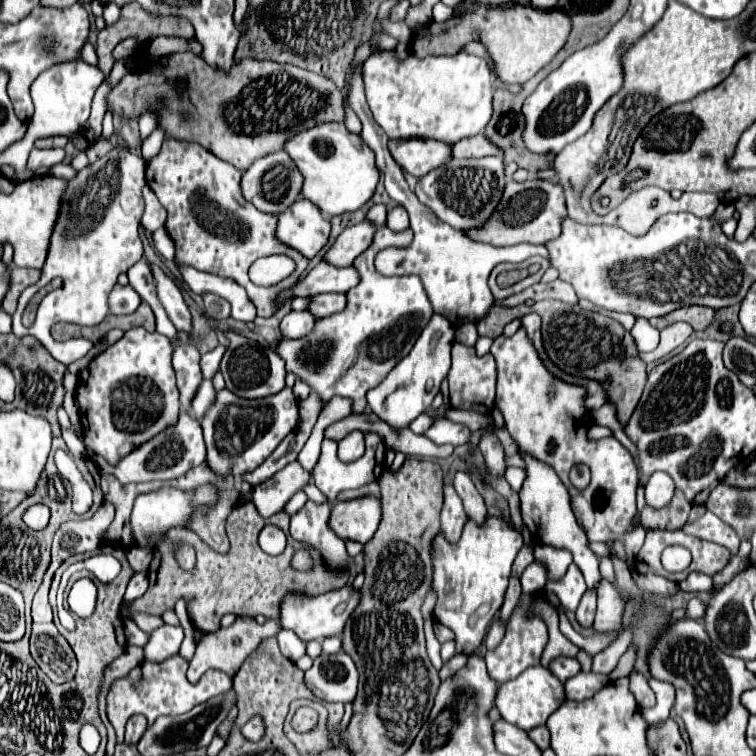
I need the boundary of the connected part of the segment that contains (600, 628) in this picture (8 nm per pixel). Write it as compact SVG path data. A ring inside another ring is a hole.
M604 581L598 591L598 611L594 631L596 633L618 631L622 627L622 615L624 615L624 601L620 599L618 591L608 581Z

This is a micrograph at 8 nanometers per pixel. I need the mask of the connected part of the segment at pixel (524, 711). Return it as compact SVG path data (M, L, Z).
M542 665L530 667L528 671L520 673L516 679L502 683L498 687L498 693L496 693L496 707L498 707L500 715L508 723L512 723L524 731L530 731L538 725L544 725L546 719L552 715L552 711L556 711L556 707L560 707L560 703L564 703L564 687Z

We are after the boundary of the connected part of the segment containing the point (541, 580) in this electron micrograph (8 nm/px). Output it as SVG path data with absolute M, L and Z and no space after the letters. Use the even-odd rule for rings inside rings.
M530 563L524 569L520 581L522 581L522 591L540 591L546 585L546 569L540 563Z

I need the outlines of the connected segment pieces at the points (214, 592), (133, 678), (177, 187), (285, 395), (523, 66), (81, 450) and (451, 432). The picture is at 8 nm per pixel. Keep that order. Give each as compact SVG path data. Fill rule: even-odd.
M242 503L232 509L232 515L226 521L226 533L230 537L230 551L228 553L216 553L210 549L194 531L174 527L170 529L170 541L186 541L196 549L198 563L192 571L184 571L178 567L172 549L162 545L162 551L156 553L156 559L160 559L160 567L156 571L156 583L150 583L150 589L144 595L130 603L132 612L144 612L150 615L162 616L166 609L172 609L178 597L186 597L186 607L190 613L190 621L198 631L216 631L220 629L220 619L226 613L234 615L264 615L266 619L278 619L280 611L280 599L290 591L300 591L308 595L318 595L330 589L340 589L348 583L348 569L346 571L328 571L324 567L316 567L314 571L294 571L290 567L290 559L298 549L304 549L304 543L292 539L288 535L288 545L282 555L268 555L258 545L258 533L266 523L278 523L278 527L286 529L288 535L288 523L290 515L276 513L268 519L260 517L256 507L252 503Z
M172 655L164 663L142 661L126 677L120 677L112 683L112 687L106 695L106 713L116 731L118 743L124 741L124 725L132 715L144 715L148 719L148 723L152 725L154 719L160 715L188 713L196 705L200 705L216 695L224 695L232 689L232 677L226 675L224 671L208 669L200 677L198 683L190 683L186 679L186 671L188 671L188 661L182 655Z
M166 139L160 153L146 165L148 187L168 211L166 231L176 243L176 263L234 279L246 289L250 301L258 309L258 317L270 317L278 309L274 303L276 291L280 291L280 287L292 287L306 269L308 259L276 239L276 215L256 209L250 211L250 205L240 195L240 175L236 167L216 159L216 155L212 157L204 147L176 139ZM268 255L286 255L294 259L296 269L288 279L272 287L254 285L248 279L248 269L256 259Z
M228 389L216 391L216 401L206 411L202 419L204 441L206 441L206 465L212 473L220 477L238 475L242 477L248 471L254 471L262 465L272 451L280 445L280 441L294 431L298 425L298 405L294 401L292 389L282 389L276 395L264 397L260 401L250 401L236 397Z
M514 5L514 7L480 7L462 17L452 17L444 23L430 23L430 33L426 37L416 37L412 41L412 53L418 57L424 55L456 55L470 41L480 41L490 59L494 61L496 79L506 85L526 83L532 79L544 65L548 65L554 55L564 47L570 35L570 17L560 9L538 9L532 5Z
M61 428L62 437L75 457L85 457L87 452L83 441L79 440L71 429Z
M438 419L426 433L428 439L432 439L438 445L450 443L450 445L466 445L470 439L470 429L458 423L452 423L448 419Z

